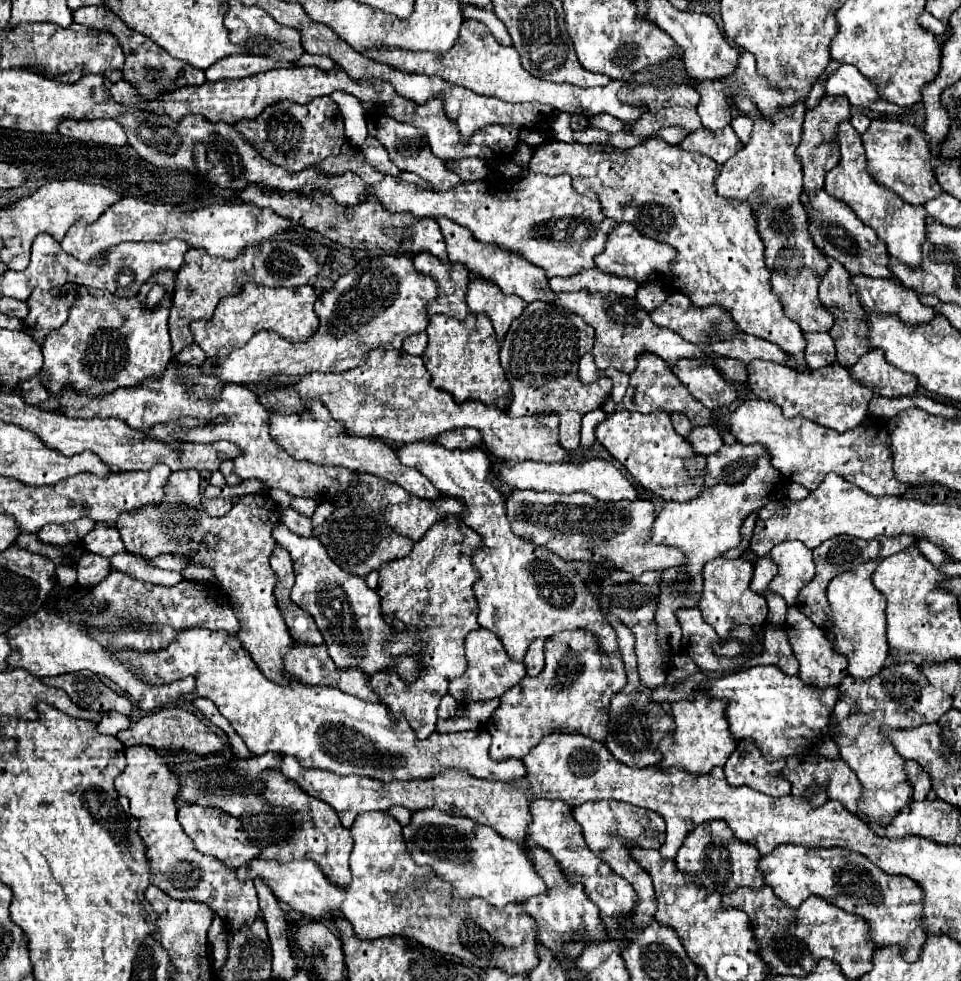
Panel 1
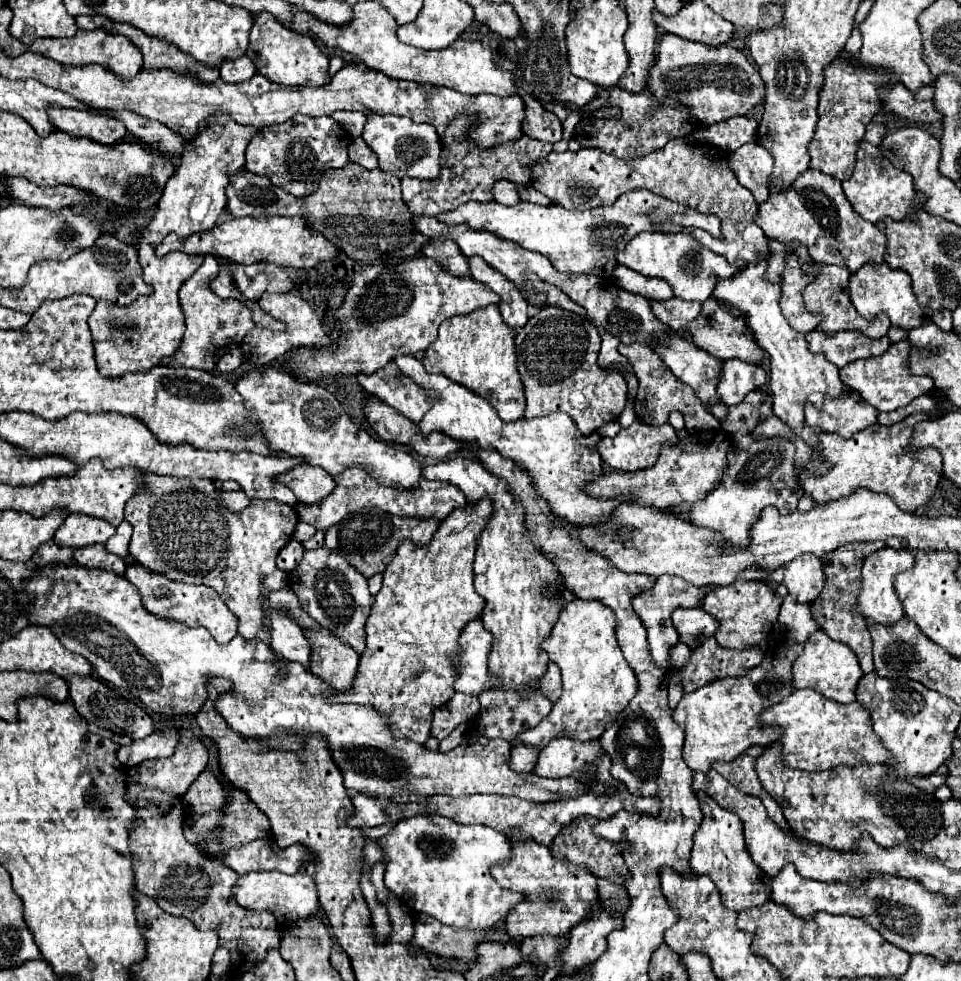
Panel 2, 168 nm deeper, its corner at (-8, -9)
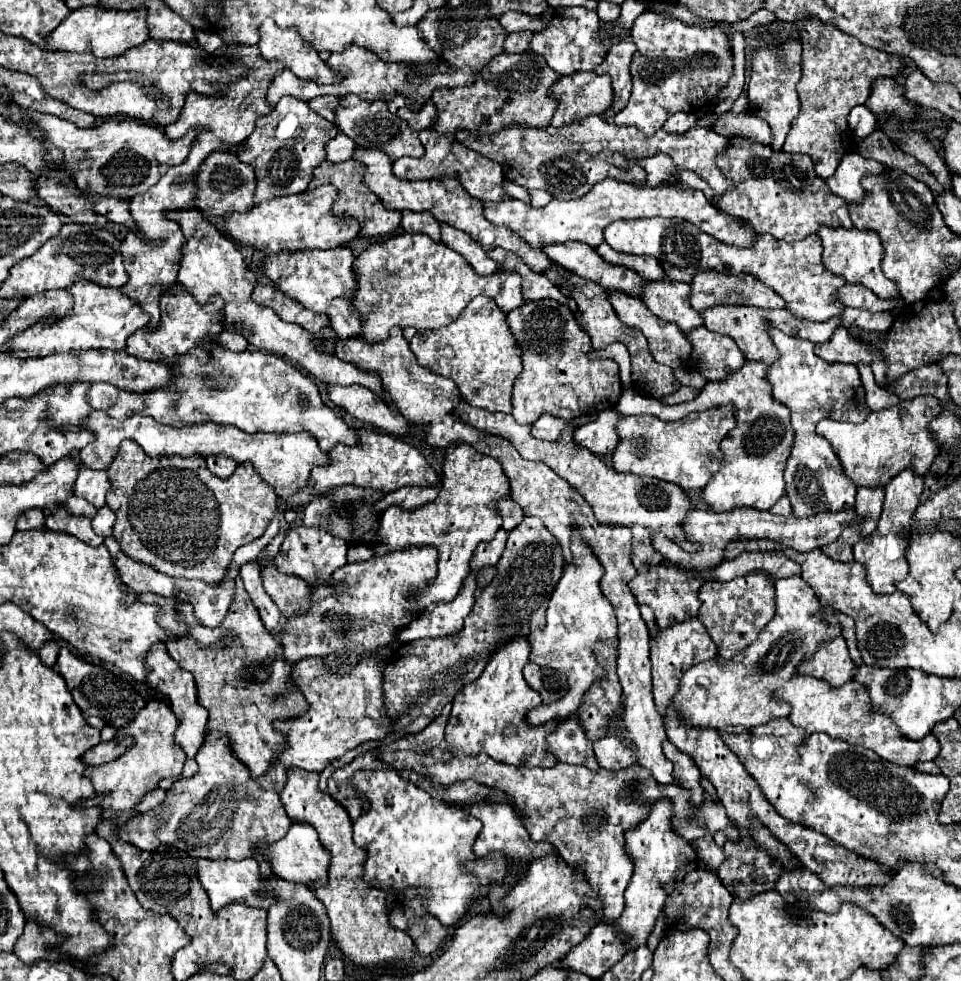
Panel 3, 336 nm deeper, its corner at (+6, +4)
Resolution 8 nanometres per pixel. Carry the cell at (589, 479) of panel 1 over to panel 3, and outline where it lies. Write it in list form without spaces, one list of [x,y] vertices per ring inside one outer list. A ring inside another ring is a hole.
[[[731,408],[691,412],[677,422],[663,422],[655,416],[623,416],[617,424],[621,442],[613,452],[613,470],[653,476],[677,484],[683,490],[703,488],[721,466],[723,454],[719,442],[733,426],[735,418]]]

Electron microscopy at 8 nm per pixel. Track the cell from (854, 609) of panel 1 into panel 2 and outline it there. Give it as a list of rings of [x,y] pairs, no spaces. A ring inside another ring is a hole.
[[[891,547],[879,549],[877,553],[871,553],[865,563],[863,563],[863,589],[859,593],[859,601],[857,601],[857,611],[863,615],[863,619],[873,621],[873,623],[897,623],[903,617],[903,605],[899,603],[899,597],[895,593],[895,575],[909,571],[915,563],[915,553],[913,551],[893,551]]]

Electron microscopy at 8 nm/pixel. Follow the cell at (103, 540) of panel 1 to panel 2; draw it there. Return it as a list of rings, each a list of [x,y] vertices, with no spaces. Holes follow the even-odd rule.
[[[123,521],[119,527],[117,527],[117,531],[115,531],[115,535],[105,543],[105,547],[107,547],[107,551],[109,553],[115,553],[115,555],[119,555],[119,557],[125,557],[125,555],[129,555],[129,539],[131,539],[131,525],[127,523],[127,521]]]

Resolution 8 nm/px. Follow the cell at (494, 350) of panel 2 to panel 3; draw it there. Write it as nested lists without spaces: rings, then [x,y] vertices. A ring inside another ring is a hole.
[[[473,298],[449,326],[417,332],[409,344],[417,362],[439,376],[453,380],[471,406],[489,412],[511,410],[511,388],[521,372],[521,360],[515,338],[505,324],[505,312],[501,312],[491,298]]]

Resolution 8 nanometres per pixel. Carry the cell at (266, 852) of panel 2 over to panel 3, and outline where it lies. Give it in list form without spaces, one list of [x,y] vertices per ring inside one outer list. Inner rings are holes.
[[[293,824],[289,832],[277,840],[277,842],[257,842],[255,850],[265,856],[265,862],[269,862],[275,876],[295,882],[295,884],[311,884],[311,882],[325,882],[327,880],[327,868],[329,868],[329,852],[321,846],[317,832],[309,824]]]

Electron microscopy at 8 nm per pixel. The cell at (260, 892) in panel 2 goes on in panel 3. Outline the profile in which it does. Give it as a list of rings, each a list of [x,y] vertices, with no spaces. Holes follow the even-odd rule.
[[[245,858],[245,860],[199,860],[199,880],[203,884],[203,888],[209,894],[211,900],[211,908],[219,910],[223,906],[227,906],[229,902],[239,902],[245,906],[259,906],[259,908],[269,908],[271,904],[277,902],[275,896],[269,896],[263,892],[265,886],[269,886],[271,882],[275,882],[275,876],[261,876],[259,870],[259,862],[255,858]]]

